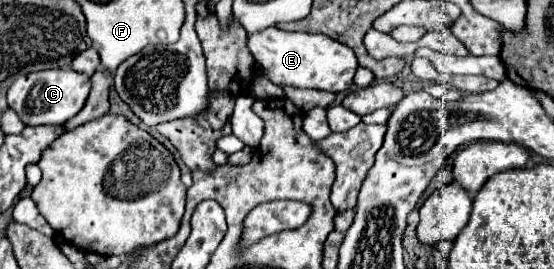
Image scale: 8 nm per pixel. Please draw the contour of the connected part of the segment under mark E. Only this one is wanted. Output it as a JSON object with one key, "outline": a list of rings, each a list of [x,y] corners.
{"outline":[[[277,27],[263,29],[247,37],[247,47],[255,61],[265,69],[265,75],[275,85],[293,85],[301,89],[321,89],[331,93],[341,93],[353,87],[353,75],[357,71],[355,53],[333,41],[327,35],[311,33],[289,33]]]}

